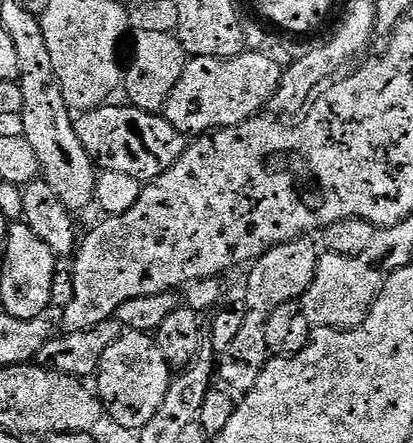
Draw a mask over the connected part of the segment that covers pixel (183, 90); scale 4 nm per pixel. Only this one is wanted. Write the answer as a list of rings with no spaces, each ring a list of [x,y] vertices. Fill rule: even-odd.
[[[247,49],[241,55],[227,59],[220,57],[193,57],[187,62],[180,81],[168,93],[164,114],[180,133],[187,137],[197,137],[222,127],[240,125],[255,118],[262,106],[269,104],[278,94],[282,80],[283,64],[278,64],[270,55],[262,51]]]

